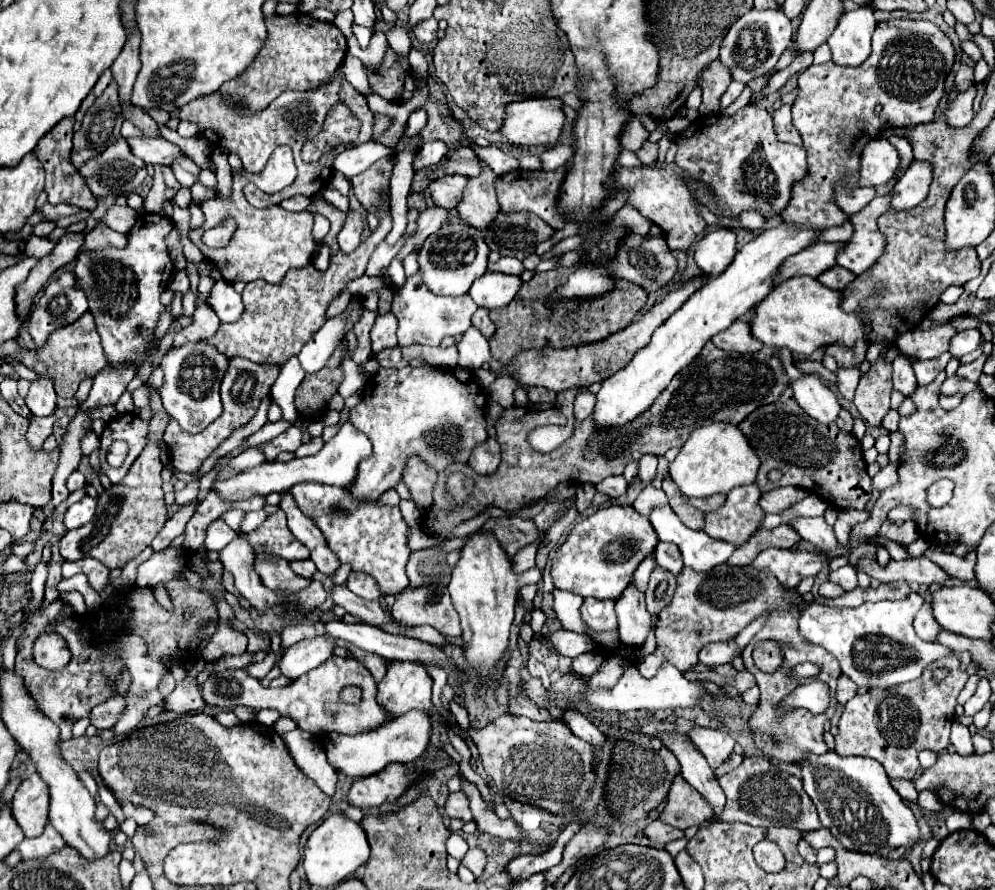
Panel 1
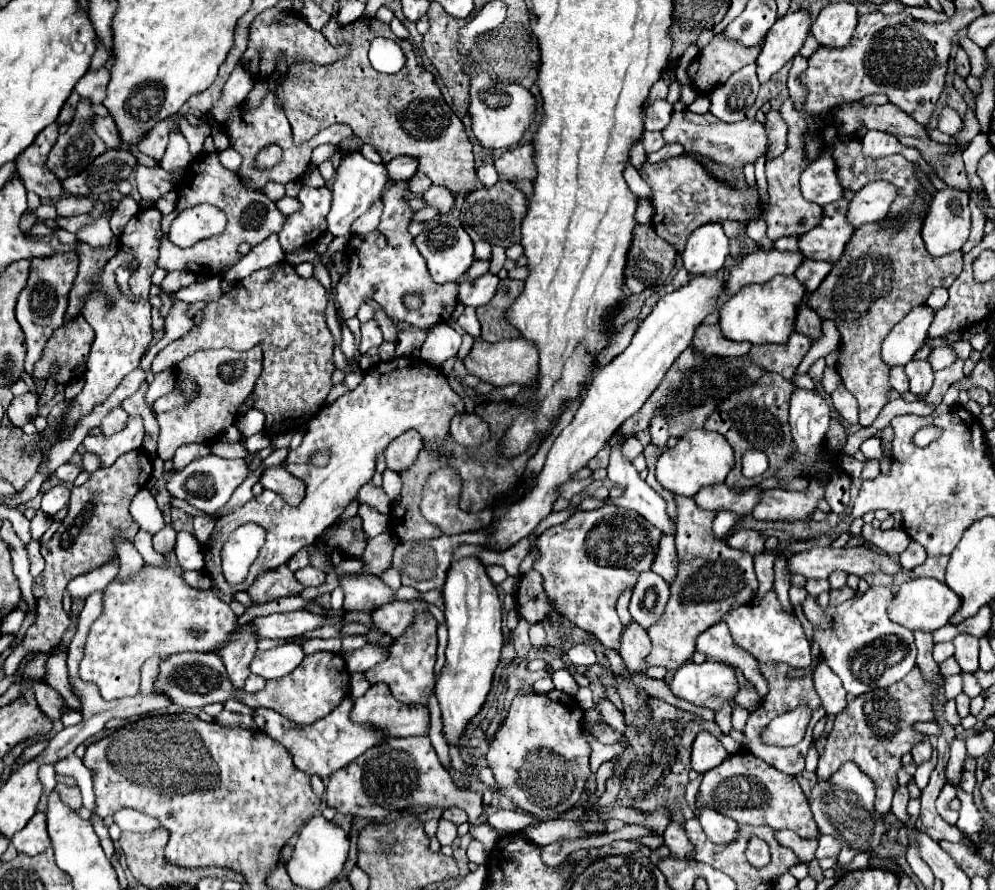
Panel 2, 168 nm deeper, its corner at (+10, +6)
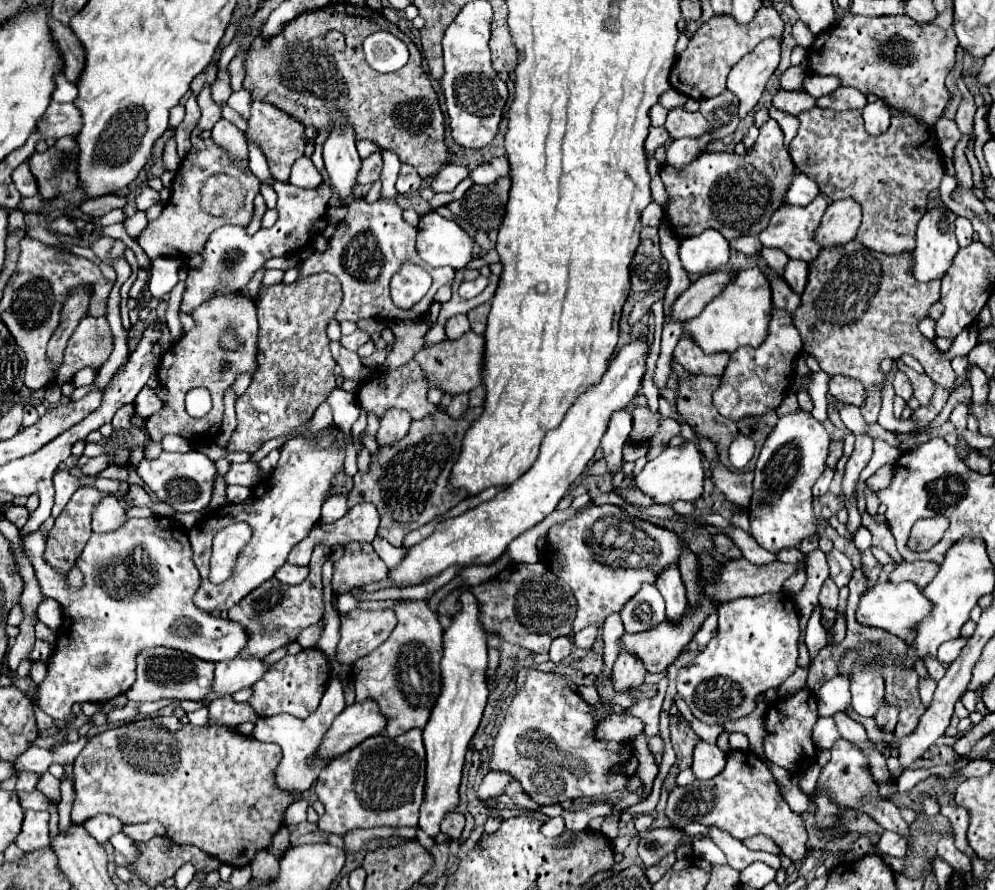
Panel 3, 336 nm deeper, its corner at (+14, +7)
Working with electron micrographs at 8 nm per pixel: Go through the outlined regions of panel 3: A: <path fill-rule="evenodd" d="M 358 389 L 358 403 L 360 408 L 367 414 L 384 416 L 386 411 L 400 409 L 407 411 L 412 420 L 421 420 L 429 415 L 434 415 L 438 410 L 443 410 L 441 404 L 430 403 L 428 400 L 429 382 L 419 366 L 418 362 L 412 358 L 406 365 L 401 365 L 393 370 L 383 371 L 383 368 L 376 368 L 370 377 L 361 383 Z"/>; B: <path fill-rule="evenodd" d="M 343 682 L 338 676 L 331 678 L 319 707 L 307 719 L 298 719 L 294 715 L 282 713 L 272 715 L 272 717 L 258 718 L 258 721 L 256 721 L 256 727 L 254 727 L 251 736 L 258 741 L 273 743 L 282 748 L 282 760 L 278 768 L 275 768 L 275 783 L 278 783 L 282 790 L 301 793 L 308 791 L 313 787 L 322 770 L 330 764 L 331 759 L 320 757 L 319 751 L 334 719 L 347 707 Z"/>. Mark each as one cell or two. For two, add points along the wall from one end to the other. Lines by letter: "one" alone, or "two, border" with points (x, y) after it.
A: one
B: one

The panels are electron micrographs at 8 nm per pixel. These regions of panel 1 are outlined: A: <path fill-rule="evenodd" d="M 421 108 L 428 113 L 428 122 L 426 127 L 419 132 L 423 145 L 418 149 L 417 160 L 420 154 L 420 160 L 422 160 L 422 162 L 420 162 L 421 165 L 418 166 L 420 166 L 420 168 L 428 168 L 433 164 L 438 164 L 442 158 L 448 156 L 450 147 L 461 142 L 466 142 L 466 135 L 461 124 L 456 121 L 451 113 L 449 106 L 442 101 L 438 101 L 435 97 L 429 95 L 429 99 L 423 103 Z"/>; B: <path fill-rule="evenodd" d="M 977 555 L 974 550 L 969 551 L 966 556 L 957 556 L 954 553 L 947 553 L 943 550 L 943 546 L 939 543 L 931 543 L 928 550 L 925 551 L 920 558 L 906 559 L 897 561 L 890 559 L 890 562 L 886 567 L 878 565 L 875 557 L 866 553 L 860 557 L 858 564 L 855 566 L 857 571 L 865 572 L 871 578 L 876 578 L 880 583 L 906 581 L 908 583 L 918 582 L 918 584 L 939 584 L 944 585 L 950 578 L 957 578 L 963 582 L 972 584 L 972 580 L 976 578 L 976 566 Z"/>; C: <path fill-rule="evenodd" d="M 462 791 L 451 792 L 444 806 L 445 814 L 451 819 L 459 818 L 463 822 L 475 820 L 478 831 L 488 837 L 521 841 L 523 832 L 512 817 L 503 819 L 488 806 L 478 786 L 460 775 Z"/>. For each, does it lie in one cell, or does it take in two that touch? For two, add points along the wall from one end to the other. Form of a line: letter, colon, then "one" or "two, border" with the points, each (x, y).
A: two, border (423, 143), (432, 139), (442, 139), (449, 147)
B: two, border (923, 556), (934, 561), (951, 576)
C: two, border (463, 790), (469, 805), (473, 819)

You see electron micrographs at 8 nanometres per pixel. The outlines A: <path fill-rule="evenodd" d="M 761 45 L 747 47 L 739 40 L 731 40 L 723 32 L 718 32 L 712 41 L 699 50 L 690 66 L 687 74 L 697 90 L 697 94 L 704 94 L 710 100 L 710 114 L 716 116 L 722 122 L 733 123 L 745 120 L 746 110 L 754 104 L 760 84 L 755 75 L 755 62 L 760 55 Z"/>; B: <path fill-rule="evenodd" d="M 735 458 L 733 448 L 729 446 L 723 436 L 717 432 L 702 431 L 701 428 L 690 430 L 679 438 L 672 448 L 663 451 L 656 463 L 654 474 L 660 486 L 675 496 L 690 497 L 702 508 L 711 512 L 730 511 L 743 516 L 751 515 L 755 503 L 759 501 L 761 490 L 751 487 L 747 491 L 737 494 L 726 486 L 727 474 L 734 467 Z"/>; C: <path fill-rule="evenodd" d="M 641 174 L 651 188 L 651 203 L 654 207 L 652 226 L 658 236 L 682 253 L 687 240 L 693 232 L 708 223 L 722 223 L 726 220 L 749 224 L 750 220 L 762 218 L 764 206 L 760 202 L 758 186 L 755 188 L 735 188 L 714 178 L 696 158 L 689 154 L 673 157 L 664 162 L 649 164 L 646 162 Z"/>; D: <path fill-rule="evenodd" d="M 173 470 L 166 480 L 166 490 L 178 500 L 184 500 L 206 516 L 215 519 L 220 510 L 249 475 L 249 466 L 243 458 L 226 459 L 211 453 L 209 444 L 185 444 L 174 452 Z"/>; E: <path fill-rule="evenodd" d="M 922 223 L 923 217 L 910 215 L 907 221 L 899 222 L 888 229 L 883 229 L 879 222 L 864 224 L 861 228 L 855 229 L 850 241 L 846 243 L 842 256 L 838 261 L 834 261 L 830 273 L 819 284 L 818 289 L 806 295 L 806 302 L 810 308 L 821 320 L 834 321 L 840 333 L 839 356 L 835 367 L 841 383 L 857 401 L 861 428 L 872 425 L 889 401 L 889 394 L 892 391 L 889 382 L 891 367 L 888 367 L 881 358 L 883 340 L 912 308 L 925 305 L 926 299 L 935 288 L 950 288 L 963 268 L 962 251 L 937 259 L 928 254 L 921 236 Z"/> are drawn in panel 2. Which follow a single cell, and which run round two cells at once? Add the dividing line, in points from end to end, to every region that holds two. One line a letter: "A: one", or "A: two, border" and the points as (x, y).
A: two, border (754, 63), (747, 63), (706, 94)
B: two, border (724, 483), (702, 487), (692, 497)
C: one
D: two, border (210, 453), (192, 459), (179, 469), (173, 469)
E: one

